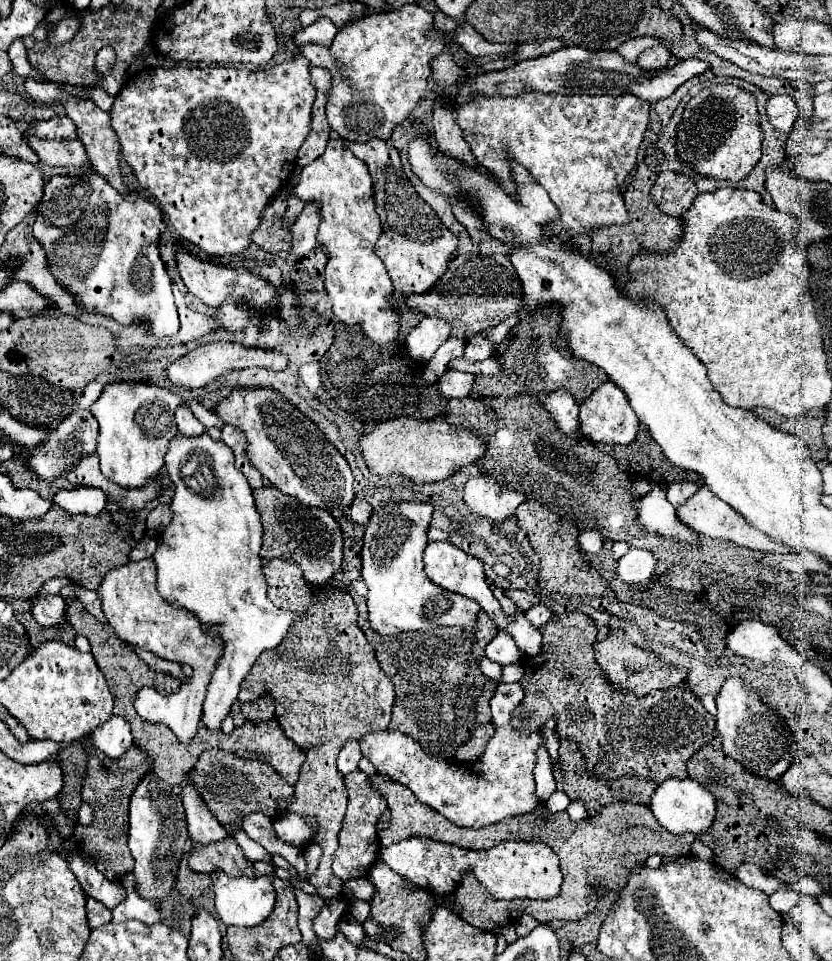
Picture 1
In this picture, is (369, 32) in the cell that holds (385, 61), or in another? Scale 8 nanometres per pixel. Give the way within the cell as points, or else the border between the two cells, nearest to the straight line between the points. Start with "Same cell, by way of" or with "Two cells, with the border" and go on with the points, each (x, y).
Same cell, by way of (381, 38)

